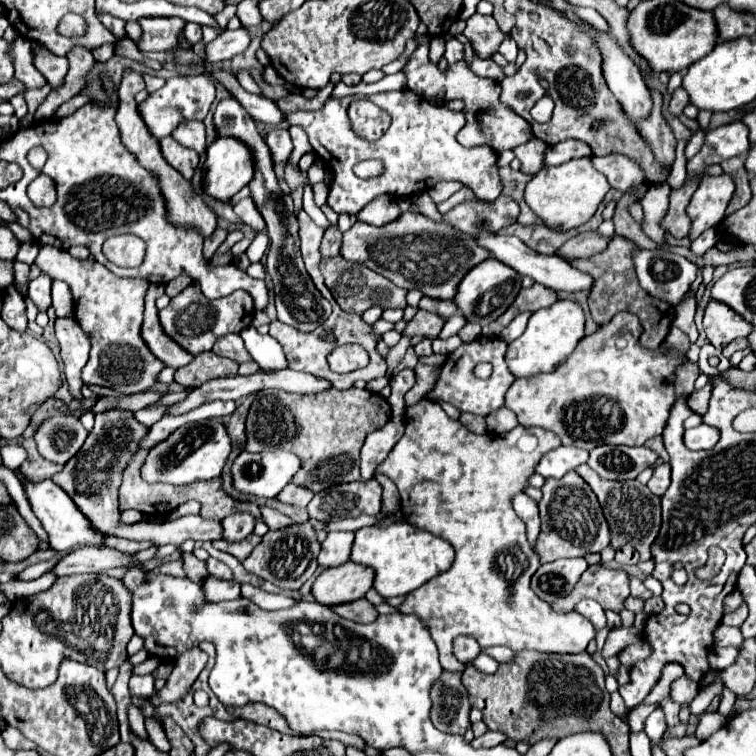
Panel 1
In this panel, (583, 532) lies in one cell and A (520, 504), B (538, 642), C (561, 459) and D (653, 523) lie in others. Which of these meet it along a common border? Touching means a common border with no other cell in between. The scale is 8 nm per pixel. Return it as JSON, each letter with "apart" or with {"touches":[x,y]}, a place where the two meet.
{"A":{"touches":[539,525]},"B":{"touches":[537,555]},"C":{"touches":[561,476]},"D":{"touches":[598,502]}}

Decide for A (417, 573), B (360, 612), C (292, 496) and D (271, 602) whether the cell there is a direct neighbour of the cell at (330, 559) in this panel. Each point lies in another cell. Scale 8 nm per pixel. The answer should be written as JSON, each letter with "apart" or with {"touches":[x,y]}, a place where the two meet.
{"A":{"touches":[351,546]},"B":"apart","C":"apart","D":"apart"}

